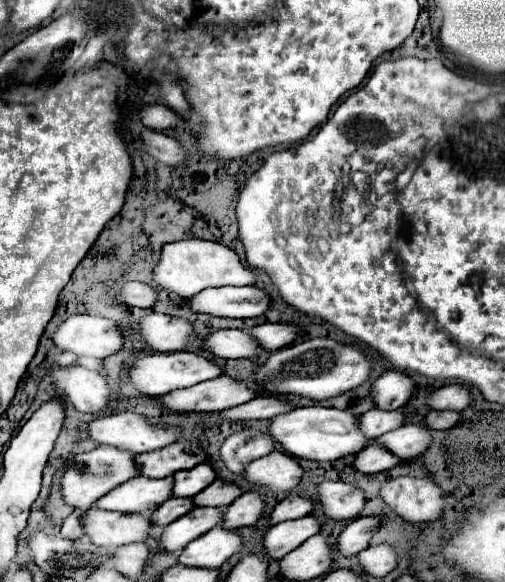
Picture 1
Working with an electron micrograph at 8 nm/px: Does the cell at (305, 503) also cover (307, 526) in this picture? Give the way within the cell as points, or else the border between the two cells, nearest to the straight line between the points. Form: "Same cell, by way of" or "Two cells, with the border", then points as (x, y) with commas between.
Two cells, with the border (271, 526), (274, 526), (275, 524), (280, 524), (281, 522), (303, 518), (303, 516), (308, 516), (313, 513)

